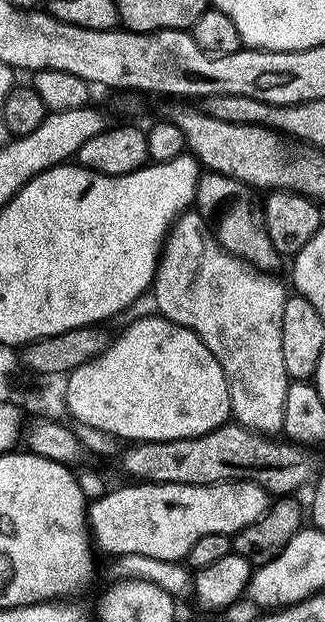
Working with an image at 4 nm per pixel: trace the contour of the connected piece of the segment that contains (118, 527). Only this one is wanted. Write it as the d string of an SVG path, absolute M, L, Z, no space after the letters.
M226 480L224 484L131 482L126 486L112 487L103 497L90 501L87 509L94 547L100 553L108 552L111 558L145 554L145 558L186 561L197 538L205 538L205 534L231 536L257 522L269 503L268 492L248 480Z

